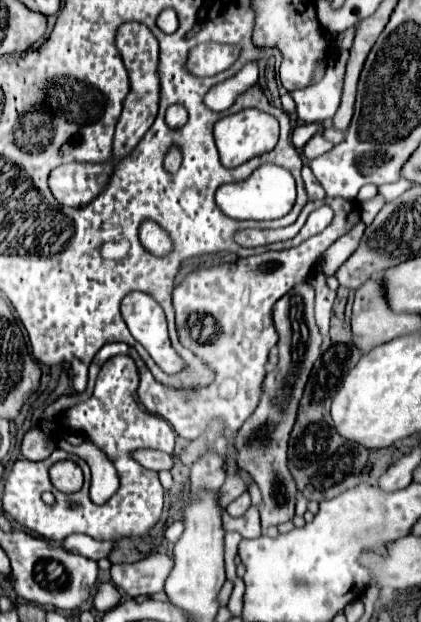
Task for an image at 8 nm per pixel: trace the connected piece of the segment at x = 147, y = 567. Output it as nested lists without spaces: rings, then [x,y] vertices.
[[[151,554],[135,564],[113,564],[111,580],[123,588],[131,598],[141,594],[155,594],[163,590],[167,574],[171,572],[173,558],[167,554]]]

